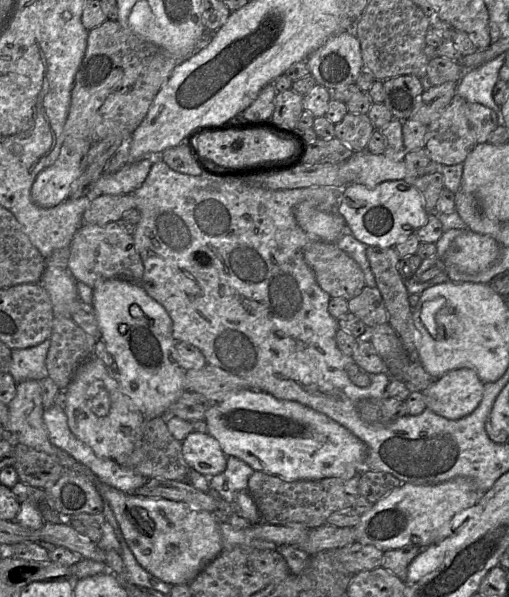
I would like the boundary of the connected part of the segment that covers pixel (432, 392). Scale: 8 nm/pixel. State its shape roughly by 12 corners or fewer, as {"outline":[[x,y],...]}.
{"outline":[[473,369],[451,370],[422,391],[426,408],[449,420],[480,404]]}

